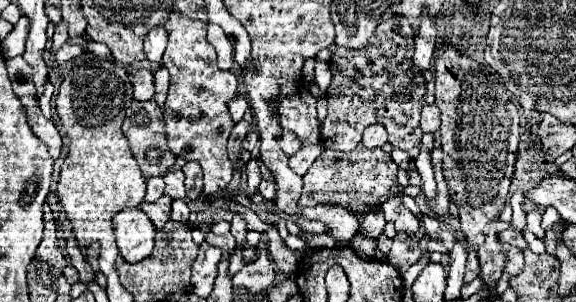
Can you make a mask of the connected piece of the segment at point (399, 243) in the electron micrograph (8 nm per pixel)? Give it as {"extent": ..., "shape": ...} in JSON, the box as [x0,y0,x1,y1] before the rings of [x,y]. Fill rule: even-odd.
{"extent":[388,233,420,275],"shape":[[[396,233],[392,249],[388,253],[388,261],[398,269],[400,275],[406,273],[410,265],[420,259],[420,245],[408,233]]]}

